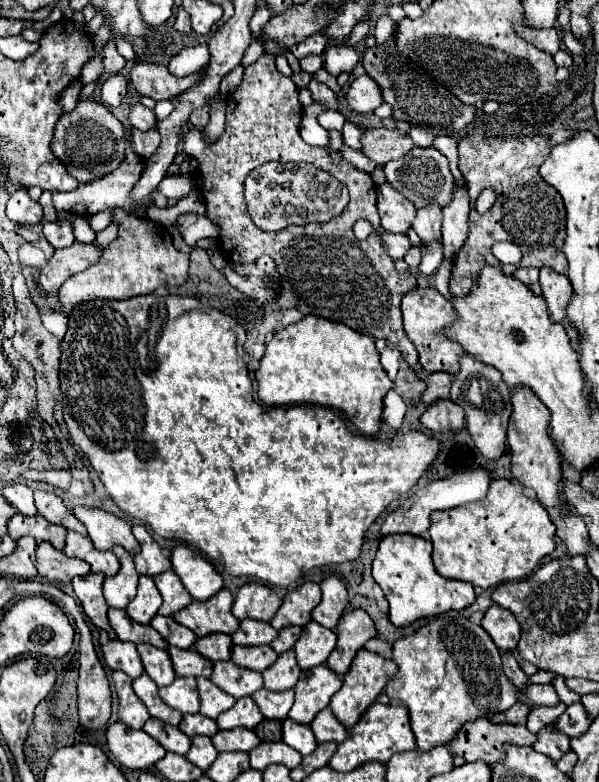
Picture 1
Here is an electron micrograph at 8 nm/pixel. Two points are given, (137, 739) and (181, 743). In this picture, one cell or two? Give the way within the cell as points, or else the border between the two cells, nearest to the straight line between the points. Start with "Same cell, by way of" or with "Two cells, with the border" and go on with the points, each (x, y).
Two cells, with the border (143, 729), (151, 738), (157, 740), (167, 752)

